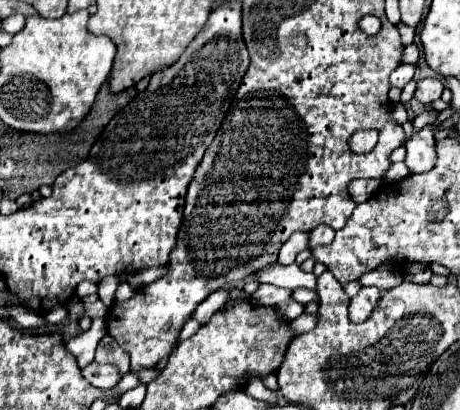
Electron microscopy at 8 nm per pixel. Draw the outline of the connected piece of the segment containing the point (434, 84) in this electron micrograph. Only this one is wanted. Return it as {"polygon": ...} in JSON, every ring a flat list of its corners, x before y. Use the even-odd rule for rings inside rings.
{"polygon":[[422,79,422,81,418,81,418,87,416,87,416,95,414,97,420,103,428,105,434,99,440,99,442,91,444,91,444,85,442,85,440,79]]}

